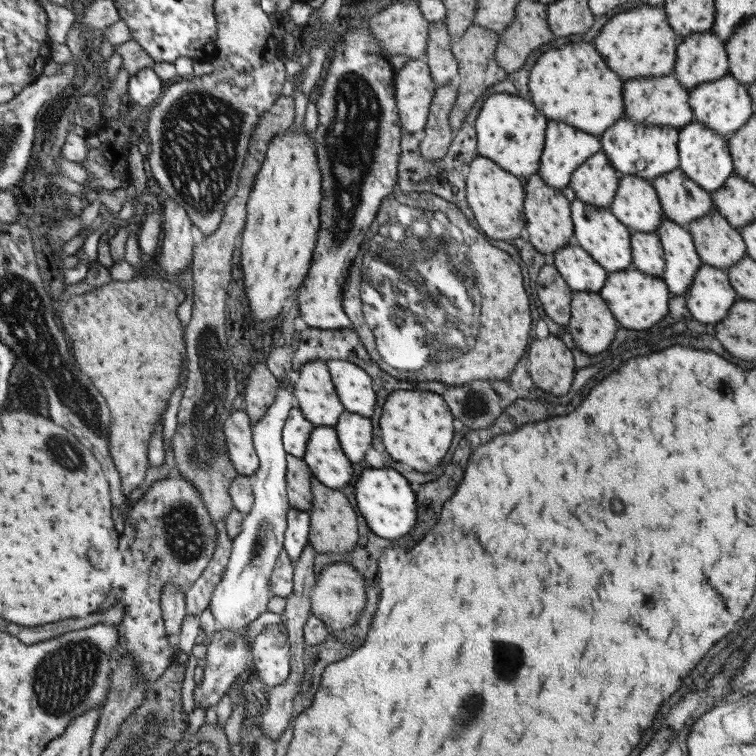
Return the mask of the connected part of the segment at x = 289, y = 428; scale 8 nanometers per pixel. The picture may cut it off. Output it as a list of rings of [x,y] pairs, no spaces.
[[[294,405],[288,413],[281,435],[285,452],[304,459],[307,442],[315,428],[315,425],[304,417],[304,413],[300,412],[298,406]]]

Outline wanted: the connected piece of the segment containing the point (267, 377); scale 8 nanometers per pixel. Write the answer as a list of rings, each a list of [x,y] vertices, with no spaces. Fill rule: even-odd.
[[[258,364],[252,374],[250,380],[246,384],[244,390],[244,398],[246,398],[246,414],[250,416],[250,422],[254,427],[264,414],[270,409],[276,400],[276,392],[278,392],[279,380],[274,376],[274,373],[266,368],[264,364]]]

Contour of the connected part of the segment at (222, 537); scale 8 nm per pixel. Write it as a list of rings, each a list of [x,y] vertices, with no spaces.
[[[225,520],[218,522],[216,526],[218,539],[216,539],[216,548],[210,563],[184,594],[186,595],[184,598],[186,599],[186,614],[200,615],[208,608],[212,594],[226,571],[228,558],[232,552],[232,539],[227,534]]]

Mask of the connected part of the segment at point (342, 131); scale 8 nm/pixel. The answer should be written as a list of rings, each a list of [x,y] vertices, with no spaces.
[[[361,22],[361,26],[348,29],[346,36],[342,38],[340,44],[336,44],[334,48],[334,58],[330,56],[330,60],[327,61],[325,71],[323,73],[323,78],[321,80],[320,96],[316,101],[317,111],[318,111],[318,124],[316,130],[311,134],[314,139],[314,145],[316,145],[316,153],[318,153],[318,165],[320,165],[320,171],[322,171],[322,202],[320,204],[320,232],[318,232],[318,238],[316,241],[316,246],[314,247],[314,254],[312,262],[303,280],[304,286],[300,287],[300,293],[298,294],[298,310],[300,310],[300,318],[306,322],[309,328],[319,328],[322,330],[328,329],[346,329],[348,326],[352,325],[351,320],[348,318],[344,307],[342,306],[342,284],[346,282],[348,278],[348,270],[350,270],[350,265],[352,264],[358,250],[360,250],[360,244],[366,236],[366,232],[370,230],[372,222],[376,219],[378,210],[382,201],[385,200],[392,189],[397,184],[397,172],[398,164],[400,158],[401,148],[401,138],[404,133],[403,128],[400,126],[400,117],[398,117],[398,107],[396,107],[396,89],[394,85],[396,71],[389,61],[387,54],[382,52],[382,47],[378,43],[378,39],[370,33],[368,29],[368,22]]]

